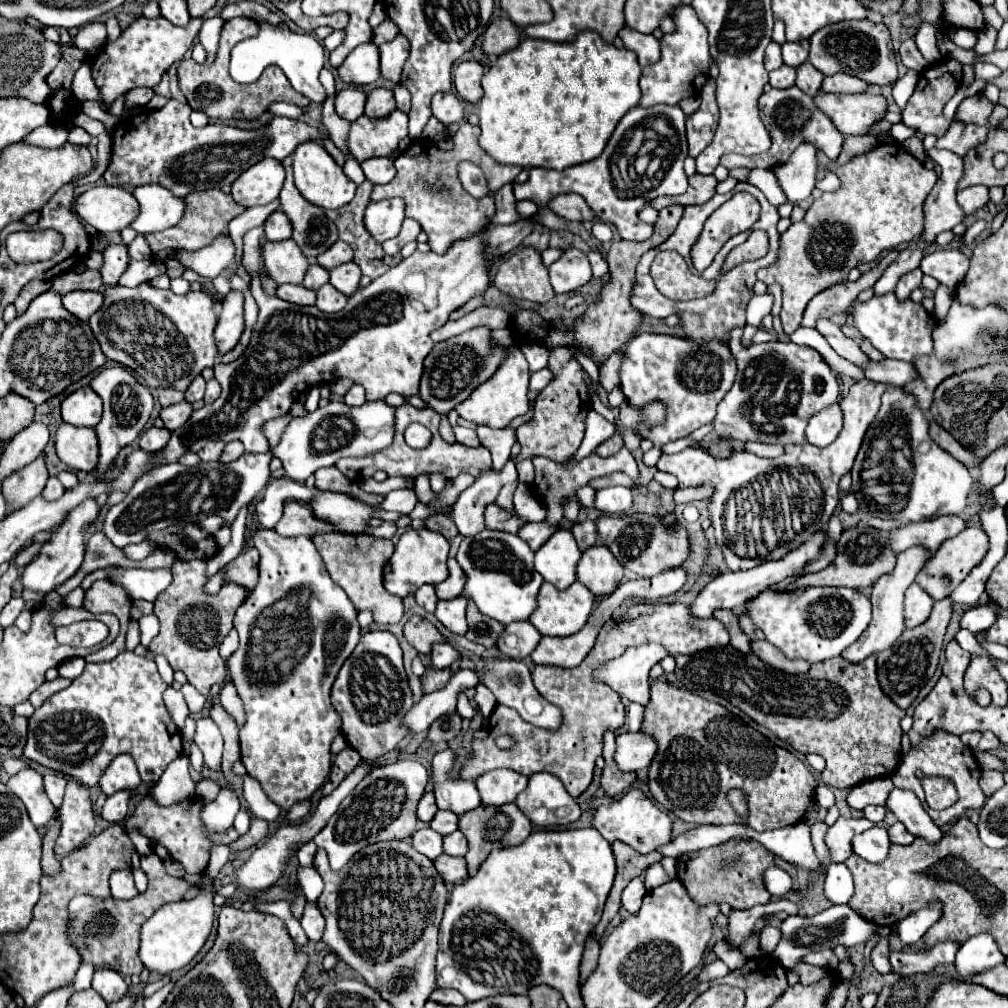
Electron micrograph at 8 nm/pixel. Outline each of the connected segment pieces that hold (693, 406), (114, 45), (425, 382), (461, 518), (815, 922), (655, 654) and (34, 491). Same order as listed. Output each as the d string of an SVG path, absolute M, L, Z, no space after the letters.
M642 333L628 341L628 345L624 347L624 355L626 359L620 369L620 389L624 391L628 403L644 405L656 399L670 403L668 421L664 425L640 429L642 437L654 443L652 451L644 453L644 463L656 465L666 443L682 439L700 429L702 425L712 423L718 403L724 399L724 395L734 383L732 371L736 373L736 367L732 365L732 353L728 345L720 341L700 345L698 341L690 341L684 337Z
M164 17L136 19L128 29L122 31L122 35L116 41L104 45L92 61L92 77L102 91L102 99L106 103L112 103L116 97L120 97L122 93L134 87L158 85L164 71L172 63L180 61L184 53L192 47L194 39L200 33L200 25L202 25L202 19L192 19L186 27L172 25Z
M476 327L434 345L434 349L424 361L424 375L420 381L420 397L430 409L436 409L436 413L440 415L448 415L458 403L462 403L474 391L474 387L492 377L500 361L506 357L506 351L494 345L488 333L488 327Z
M508 461L500 473L488 471L480 475L474 485L460 493L458 501L446 513L456 523L460 535L468 537L484 529L484 507L494 503L500 487L506 483L518 483L518 471L512 461Z
M832 905L820 913L816 913L814 917L788 917L782 925L782 939L778 943L778 947L774 949L772 957L786 969L792 969L806 953L818 951L818 949L832 949L836 945L844 945L844 947L856 947L856 945L866 945L878 931L878 927L870 921L866 921L864 917L860 917L858 913L854 913L854 909L850 909L850 905Z
M656 643L632 647L624 655L606 663L598 671L598 677L604 683L608 683L620 697L646 705L650 701L648 673L652 665L656 665L666 655L668 655L666 649L662 649Z
M40 453L38 459L34 459L26 469L6 477L2 483L2 491L6 495L6 503L10 505L8 513L20 509L22 505L30 503L34 497L38 497L48 481L48 467L46 467L46 453Z

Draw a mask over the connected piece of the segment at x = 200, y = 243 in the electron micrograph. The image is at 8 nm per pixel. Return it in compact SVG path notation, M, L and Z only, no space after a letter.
M206 189L206 191L198 191L198 193L190 193L186 197L186 213L184 217L180 219L178 225L166 229L166 231L160 231L160 233L148 233L146 235L146 241L152 249L152 253L156 251L162 251L162 249L188 249L188 251L196 251L196 249L202 249L210 243L216 241L216 237L220 235L228 235L228 223L240 215L244 211L242 205L238 205L232 195L226 195L222 193L220 189Z

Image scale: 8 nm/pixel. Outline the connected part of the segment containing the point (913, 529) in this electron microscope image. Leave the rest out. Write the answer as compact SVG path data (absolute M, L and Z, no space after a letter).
M944 515L938 519L930 519L930 521L908 523L900 529L890 531L892 551L898 555L900 551L908 549L910 545L924 545L934 555L936 549L946 539L958 535L962 529L966 529L966 521L958 515Z

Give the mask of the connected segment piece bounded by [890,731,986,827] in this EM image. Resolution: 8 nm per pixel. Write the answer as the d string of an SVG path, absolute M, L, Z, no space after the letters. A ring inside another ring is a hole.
M936 731L934 735L926 737L918 747L912 747L906 755L902 755L896 771L890 775L890 779L894 781L896 787L900 789L910 789L916 793L916 797L920 799L922 807L926 809L926 813L932 817L932 821L938 825L938 827L944 827L948 823L954 823L956 819L964 817L968 811L978 811L982 809L986 797L978 785L978 779L980 779L980 767L970 751L970 747L966 747L958 735L952 735L952 733L946 733L946 731ZM916 769L922 771L922 773L932 773L932 775L942 775L946 779L950 779L958 791L958 801L944 809L944 811L932 811L926 803L924 803L924 789L922 789L922 781L916 777Z

